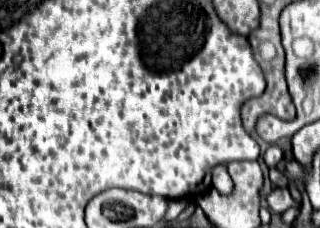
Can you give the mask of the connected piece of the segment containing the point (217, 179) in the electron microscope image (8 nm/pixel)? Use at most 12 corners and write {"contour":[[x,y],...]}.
{"contour":[[226,164],[212,170],[212,186],[220,194],[232,192],[232,180]]}

